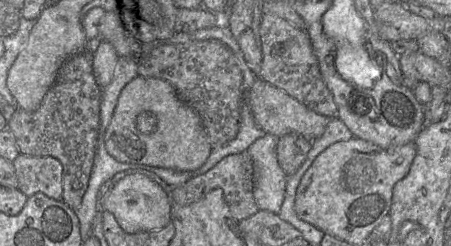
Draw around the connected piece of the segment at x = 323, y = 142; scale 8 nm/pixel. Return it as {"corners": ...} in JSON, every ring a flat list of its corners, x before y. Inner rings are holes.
{"corners":[[331,118,324,133,313,141,305,161,293,174,293,176,299,178,298,184,300,184,302,177,321,152,337,142,350,140,353,136,348,127,339,118]]}

